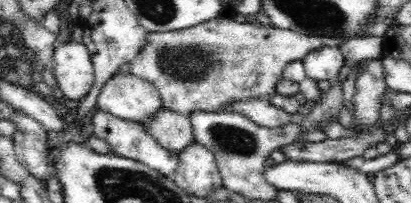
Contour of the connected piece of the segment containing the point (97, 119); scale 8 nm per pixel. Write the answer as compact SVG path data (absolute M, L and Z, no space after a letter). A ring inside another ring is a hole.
M98 110L92 112L92 118L94 136L108 142L109 146L111 146L111 152L146 164L149 168L160 172L163 176L171 174L177 168L179 160L177 153L163 148L141 123L122 120L113 117L107 112Z

